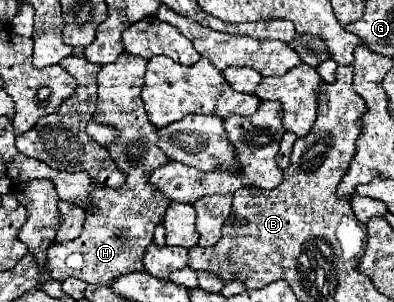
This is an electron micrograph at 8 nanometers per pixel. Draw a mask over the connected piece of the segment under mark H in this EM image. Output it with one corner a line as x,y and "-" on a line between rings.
126,53
126,55
120,55
120,59
116,59
114,63
104,65
98,73
98,103
96,103
96,111
94,111
94,121
106,123
116,129
116,139
112,143
108,143
106,149
108,149
112,161
126,175
126,183
120,189
110,189
110,187
102,187
102,185
94,187
94,191
90,193
90,207
86,209
86,221
84,221
82,235
72,239
70,243
54,243
48,249
46,265
50,267
50,275
56,281
64,281
66,277
76,277
88,284
107,286
120,275
126,275
132,271
146,271
142,265
142,257
144,257
148,245
152,243
156,225
162,223
164,213
166,213
168,205
172,203
158,187
154,187
150,183
152,171
156,167
162,167
164,163
170,163
172,159
168,155
164,155
164,151
158,147
158,133
156,133
158,129
150,123
150,119
144,111
142,97
140,97
140,91
144,89
146,65
148,65
148,59

